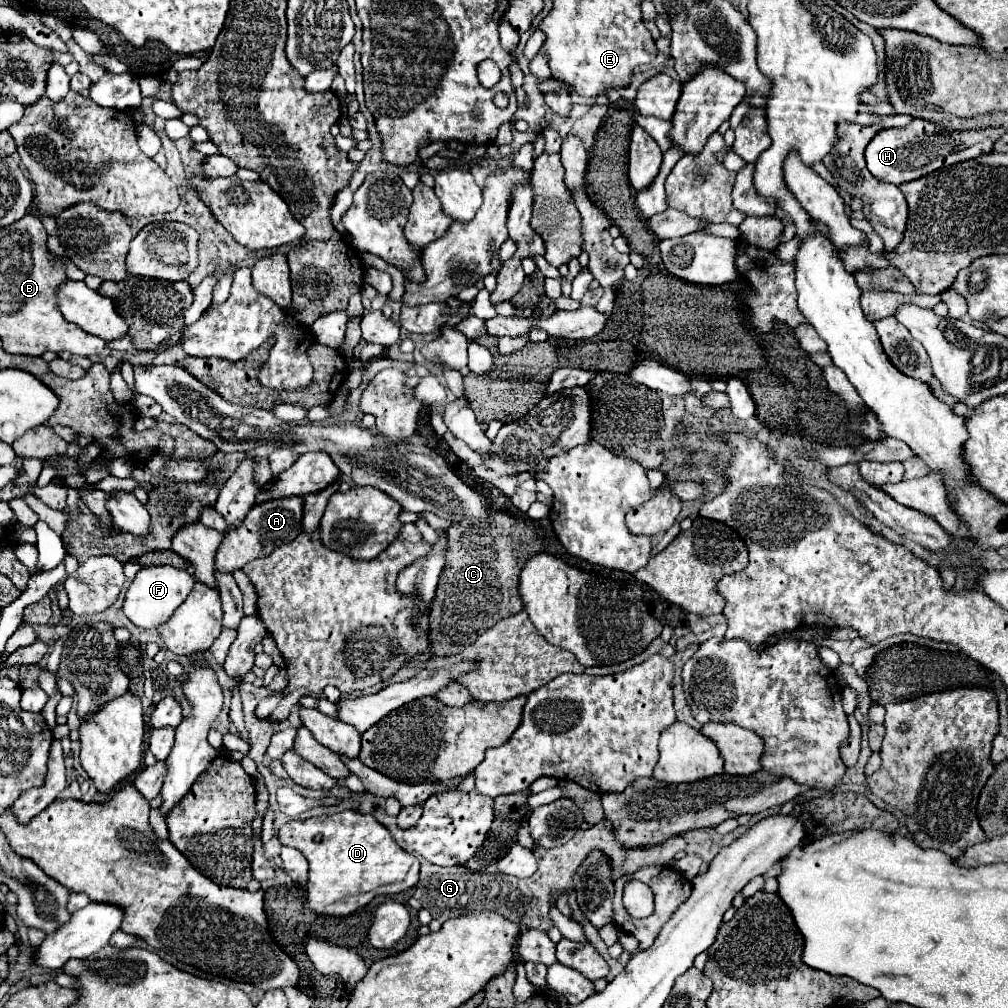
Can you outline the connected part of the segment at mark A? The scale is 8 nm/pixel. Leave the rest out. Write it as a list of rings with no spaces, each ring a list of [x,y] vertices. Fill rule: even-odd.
[[[285,497],[275,501],[265,501],[263,505],[253,505],[237,527],[231,527],[217,553],[215,553],[215,569],[219,573],[233,573],[237,569],[243,569],[249,561],[257,557],[271,555],[277,547],[291,543],[291,537],[295,539],[301,533],[301,517],[303,517],[303,501],[301,497]]]

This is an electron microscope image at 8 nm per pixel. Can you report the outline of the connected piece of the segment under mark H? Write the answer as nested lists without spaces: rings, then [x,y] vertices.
[[[913,117],[909,125],[881,129],[871,139],[871,143],[865,149],[867,169],[871,171],[873,177],[881,181],[901,185],[911,179],[919,179],[927,173],[933,173],[941,167],[983,157],[993,151],[995,141],[1003,135],[1005,135],[1003,127],[987,127],[987,129],[971,129],[971,131],[947,131],[947,129],[937,131],[935,121]]]

